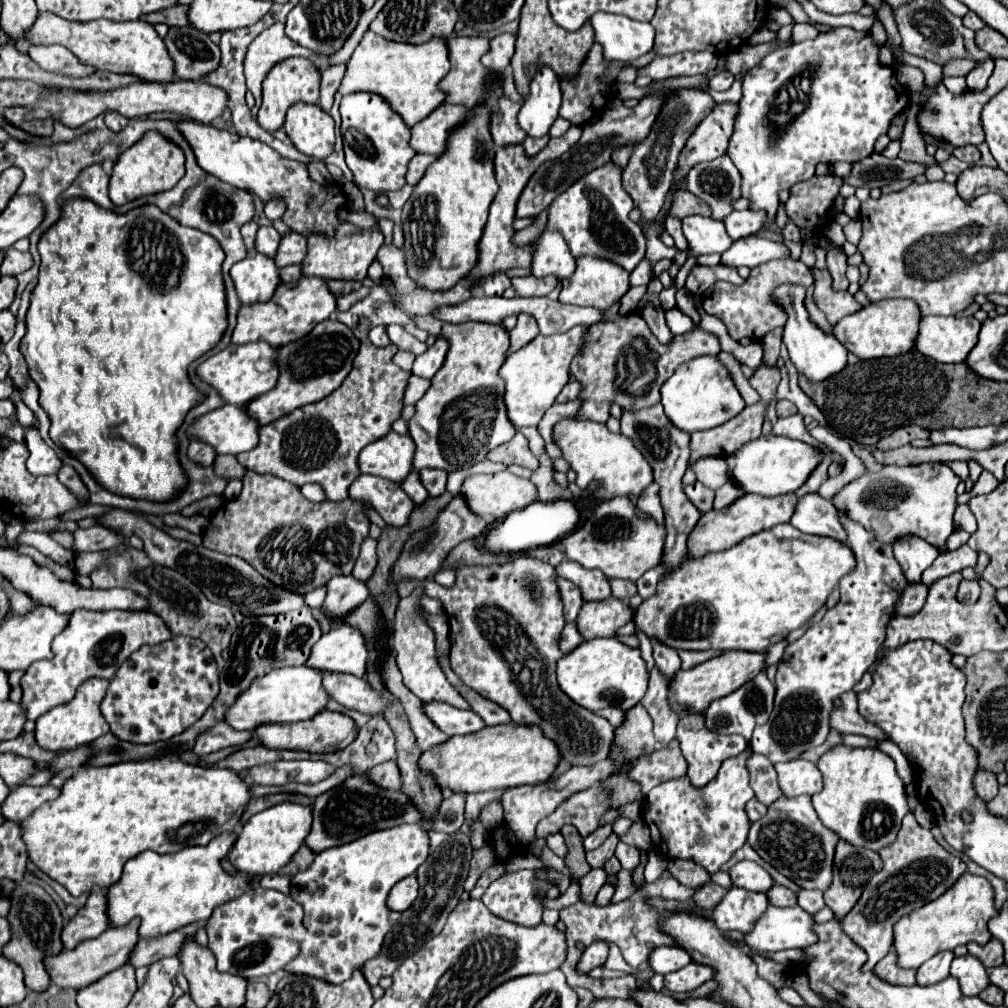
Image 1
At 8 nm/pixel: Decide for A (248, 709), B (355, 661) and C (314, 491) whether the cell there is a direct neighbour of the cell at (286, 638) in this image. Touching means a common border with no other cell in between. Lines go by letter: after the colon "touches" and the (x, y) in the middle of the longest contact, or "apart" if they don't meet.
A: touches (257, 677)
B: touches (312, 648)
C: apart

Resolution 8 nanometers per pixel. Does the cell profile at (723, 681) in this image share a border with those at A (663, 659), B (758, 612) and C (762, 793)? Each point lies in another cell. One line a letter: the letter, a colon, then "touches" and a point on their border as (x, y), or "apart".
A: touches (674, 676)
B: touches (744, 650)
C: apart

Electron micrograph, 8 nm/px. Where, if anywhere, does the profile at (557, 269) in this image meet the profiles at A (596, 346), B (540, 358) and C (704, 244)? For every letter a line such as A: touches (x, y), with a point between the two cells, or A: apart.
A: apart
B: apart
C: apart

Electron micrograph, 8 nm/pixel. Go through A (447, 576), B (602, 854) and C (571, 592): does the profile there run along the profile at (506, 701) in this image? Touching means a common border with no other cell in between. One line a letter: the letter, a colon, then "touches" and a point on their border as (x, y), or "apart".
A: touches (444, 585)
B: apart
C: touches (561, 599)

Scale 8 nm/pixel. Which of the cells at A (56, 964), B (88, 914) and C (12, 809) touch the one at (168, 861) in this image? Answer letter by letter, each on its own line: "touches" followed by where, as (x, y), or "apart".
A: touches (129, 923)
B: touches (107, 907)
C: apart

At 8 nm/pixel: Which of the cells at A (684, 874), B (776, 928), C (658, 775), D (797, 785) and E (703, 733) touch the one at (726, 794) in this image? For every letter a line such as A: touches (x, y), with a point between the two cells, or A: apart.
A: touches (692, 861)
B: apart
C: touches (665, 781)
D: apart
E: touches (716, 774)

